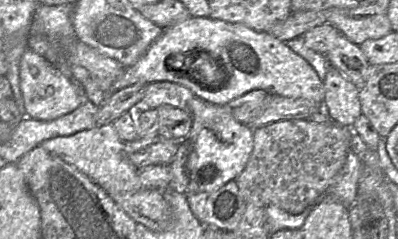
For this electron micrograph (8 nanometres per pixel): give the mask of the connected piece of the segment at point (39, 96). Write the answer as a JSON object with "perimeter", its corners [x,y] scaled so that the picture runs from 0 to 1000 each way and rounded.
{"perimeter":[[[68,205],[48,264],[50,372],[58,406],[63,485],[103,506],[138,502],[196,452],[216,406],[204,360],[168,322],[108,234]]]}

